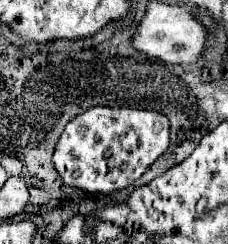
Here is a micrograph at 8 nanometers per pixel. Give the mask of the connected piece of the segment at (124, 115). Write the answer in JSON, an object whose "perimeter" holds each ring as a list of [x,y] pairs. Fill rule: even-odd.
{"perimeter":[[[96,107],[74,117],[54,151],[54,167],[64,185],[88,193],[110,195],[126,189],[168,149],[170,121],[166,115],[130,107]]]}

